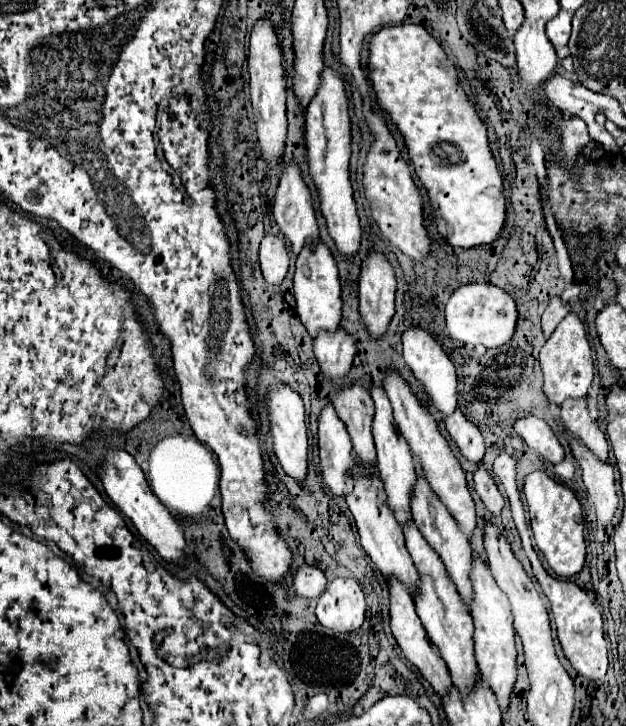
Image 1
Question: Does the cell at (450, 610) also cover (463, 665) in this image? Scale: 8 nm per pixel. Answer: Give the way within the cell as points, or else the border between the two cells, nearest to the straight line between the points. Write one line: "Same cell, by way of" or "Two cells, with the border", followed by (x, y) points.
Same cell, by way of (454, 638)

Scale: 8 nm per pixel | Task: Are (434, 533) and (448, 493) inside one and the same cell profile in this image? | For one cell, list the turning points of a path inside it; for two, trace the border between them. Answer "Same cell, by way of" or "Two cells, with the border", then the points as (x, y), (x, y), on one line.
Two cells, with the border (418, 471), (422, 471), (433, 492), (439, 496), (439, 500), (451, 511), (459, 528), (470, 537)

